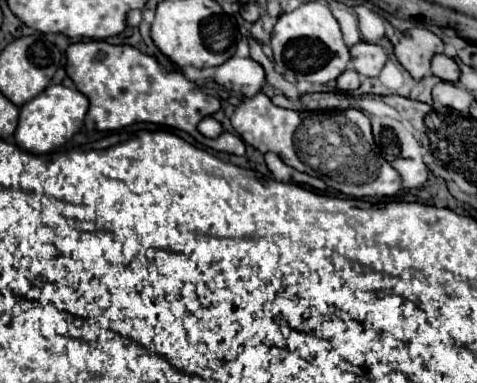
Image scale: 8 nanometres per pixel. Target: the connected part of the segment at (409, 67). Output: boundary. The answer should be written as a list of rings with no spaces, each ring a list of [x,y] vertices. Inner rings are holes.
[[[408,29],[394,45],[394,55],[400,65],[414,77],[422,79],[430,75],[430,59],[444,51],[444,43],[428,29]]]

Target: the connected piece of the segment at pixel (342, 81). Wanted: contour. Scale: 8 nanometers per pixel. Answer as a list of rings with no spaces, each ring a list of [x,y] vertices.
[[[346,69],[338,79],[336,79],[336,87],[344,93],[354,91],[360,87],[360,75],[354,69]]]

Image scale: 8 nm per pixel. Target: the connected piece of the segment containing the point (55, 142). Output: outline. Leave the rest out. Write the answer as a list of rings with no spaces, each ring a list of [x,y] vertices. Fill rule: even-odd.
[[[52,83],[38,97],[34,97],[32,101],[28,101],[20,107],[20,121],[18,121],[18,127],[14,133],[16,145],[20,149],[26,149],[32,155],[42,155],[42,153],[54,151],[78,133],[86,111],[88,111],[86,95],[82,95],[76,89],[68,89],[64,85]]]

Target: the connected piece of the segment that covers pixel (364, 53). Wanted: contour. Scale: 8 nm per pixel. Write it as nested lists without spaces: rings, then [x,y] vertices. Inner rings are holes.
[[[366,41],[350,47],[350,55],[354,69],[364,77],[376,77],[386,63],[386,51],[380,45],[372,45]]]

